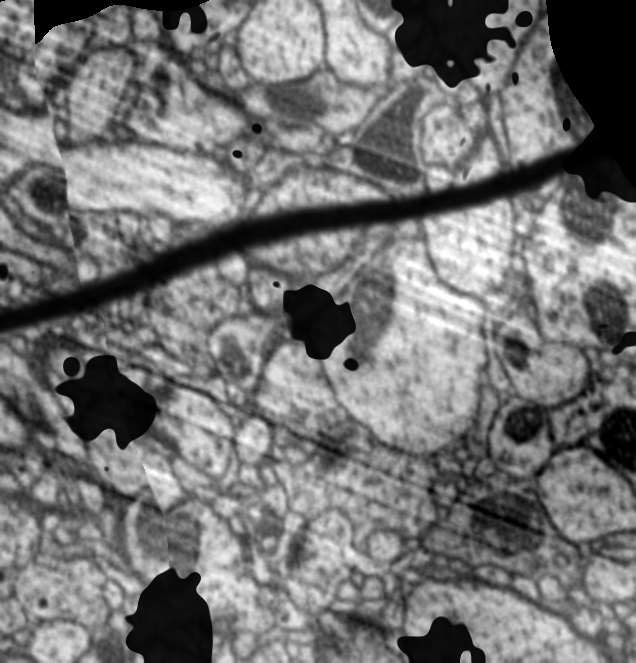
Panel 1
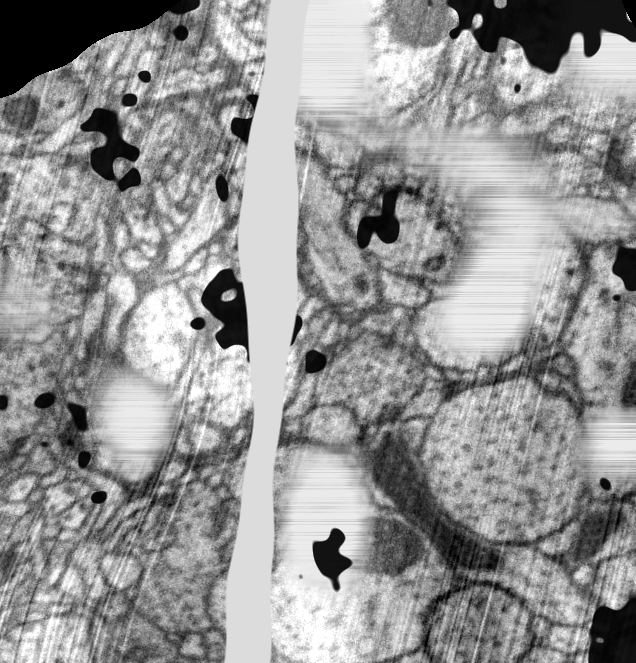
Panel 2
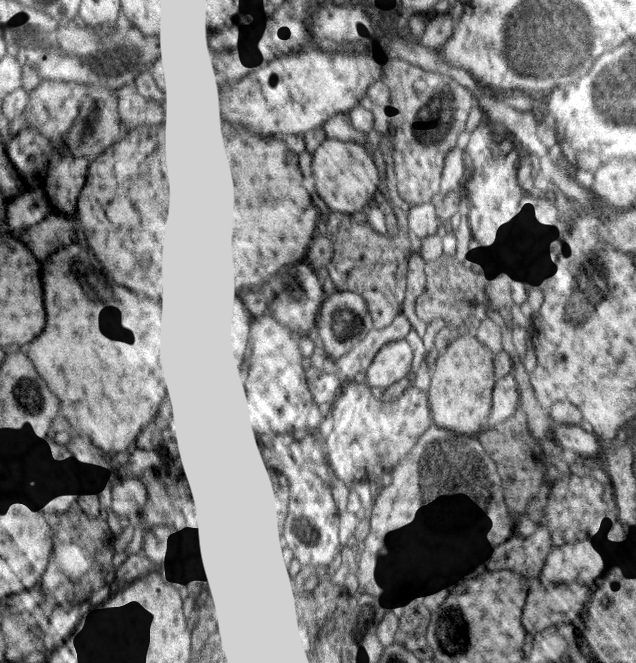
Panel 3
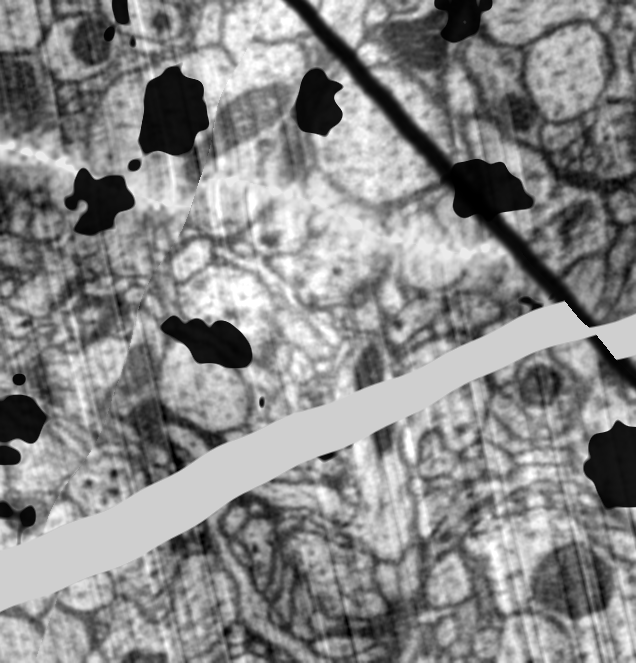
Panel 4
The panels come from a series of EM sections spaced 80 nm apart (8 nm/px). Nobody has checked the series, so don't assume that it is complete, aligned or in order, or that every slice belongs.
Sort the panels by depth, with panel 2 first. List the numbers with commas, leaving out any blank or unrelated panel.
2, 4, 1, 3

